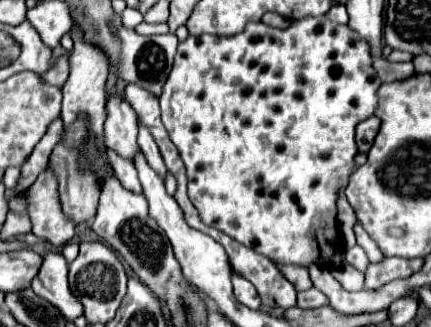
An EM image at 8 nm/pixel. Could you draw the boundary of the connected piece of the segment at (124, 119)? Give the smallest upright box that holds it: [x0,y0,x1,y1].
[106,95,138,159]

